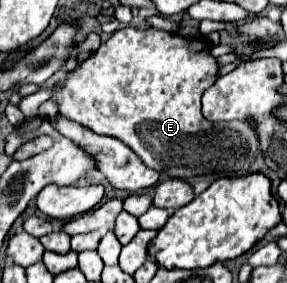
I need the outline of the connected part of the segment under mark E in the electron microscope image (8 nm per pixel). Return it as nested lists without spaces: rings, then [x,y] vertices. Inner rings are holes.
[[[118,29],[100,49],[82,61],[74,71],[58,71],[42,85],[20,85],[18,93],[22,97],[32,95],[40,89],[54,91],[52,101],[58,103],[60,115],[90,127],[100,135],[112,135],[126,143],[146,167],[160,173],[170,173],[176,179],[188,179],[194,175],[218,173],[220,177],[244,175],[250,171],[252,155],[258,149],[258,139],[250,121],[232,121],[232,123],[212,123],[200,113],[202,93],[216,81],[218,65],[216,59],[208,55],[208,43],[204,39],[186,41],[184,37],[160,29]]]

